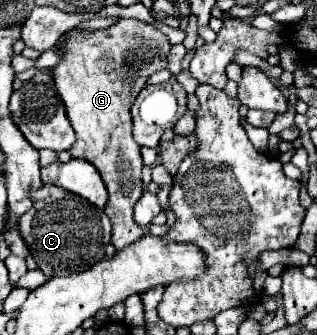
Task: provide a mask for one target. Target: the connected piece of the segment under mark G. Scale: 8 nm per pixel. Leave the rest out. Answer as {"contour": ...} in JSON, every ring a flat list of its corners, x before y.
{"contour":[[120,20,108,30,102,32,78,32,72,34,68,32,64,38,60,38,60,50,64,52,64,60,52,68,52,76,56,86,60,86,60,96,66,109,66,116,76,132,76,142,70,148,72,158,84,158,90,164,94,164,108,188,108,202,106,202,106,216,112,222,112,244,116,252,124,250,126,246,138,242,140,238,146,236,146,228,138,226,134,222,134,204,142,196,142,156,140,156,140,146,132,138,132,116,131,107,134,103,132,98,138,94,138,82,140,82,140,72,146,76,168,68,168,54,170,54,172,44,168,38,158,32,152,24,140,22,140,20]]}

